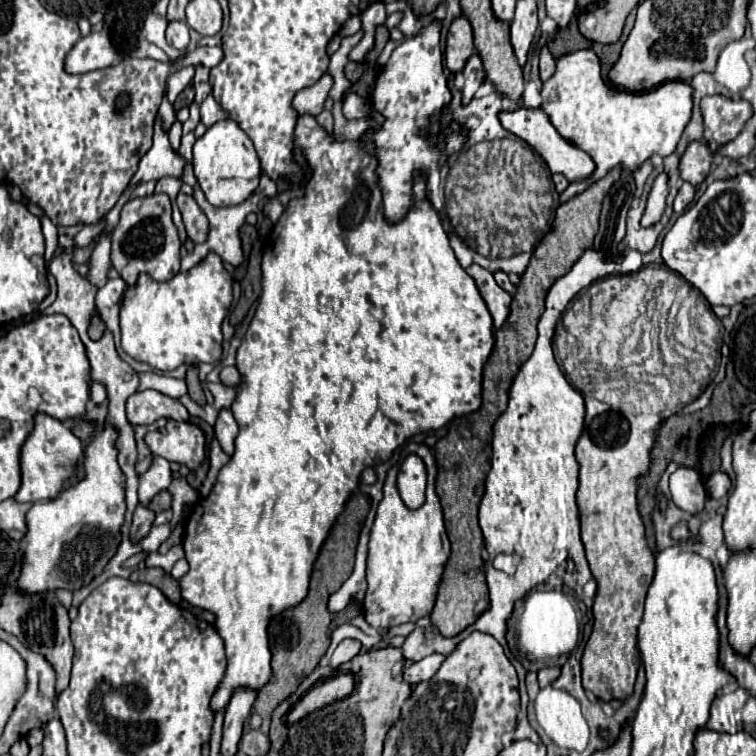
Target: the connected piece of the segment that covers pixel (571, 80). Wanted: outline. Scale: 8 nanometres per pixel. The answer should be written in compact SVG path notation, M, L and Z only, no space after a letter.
M579 50L561 56L555 74L543 84L541 108L565 140L585 150L595 160L597 170L591 178L569 184L569 188L559 196L559 202L567 202L585 192L589 184L603 178L615 166L633 172L655 154L661 158L673 154L691 118L691 94L691 86L679 80L665 82L643 94L617 90L607 86L599 76L599 58L593 50Z

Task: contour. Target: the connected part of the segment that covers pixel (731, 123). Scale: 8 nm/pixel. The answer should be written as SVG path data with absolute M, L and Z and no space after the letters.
M705 96L701 102L705 128L711 140L731 142L753 116L753 108L745 100L731 100L725 96Z

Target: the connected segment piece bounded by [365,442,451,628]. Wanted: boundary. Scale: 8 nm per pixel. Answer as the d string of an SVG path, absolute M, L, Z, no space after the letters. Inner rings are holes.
M409 442L407 452L427 452L427 500L421 508L409 510L399 498L395 486L395 472L391 470L383 484L383 500L377 508L377 516L371 528L369 558L367 558L367 594L365 594L365 620L375 628L389 628L397 618L397 624L417 622L425 614L431 614L449 558L451 545L443 526L443 512L435 494L437 464L425 444Z

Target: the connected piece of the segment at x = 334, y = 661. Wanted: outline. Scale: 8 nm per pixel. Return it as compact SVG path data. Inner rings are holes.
M351 638L343 640L343 642L335 648L335 652L333 652L333 656L331 656L331 666L337 668L339 664L343 664L343 662L351 660L355 654L359 654L359 650L361 650L361 642L359 642L359 640L351 640Z

